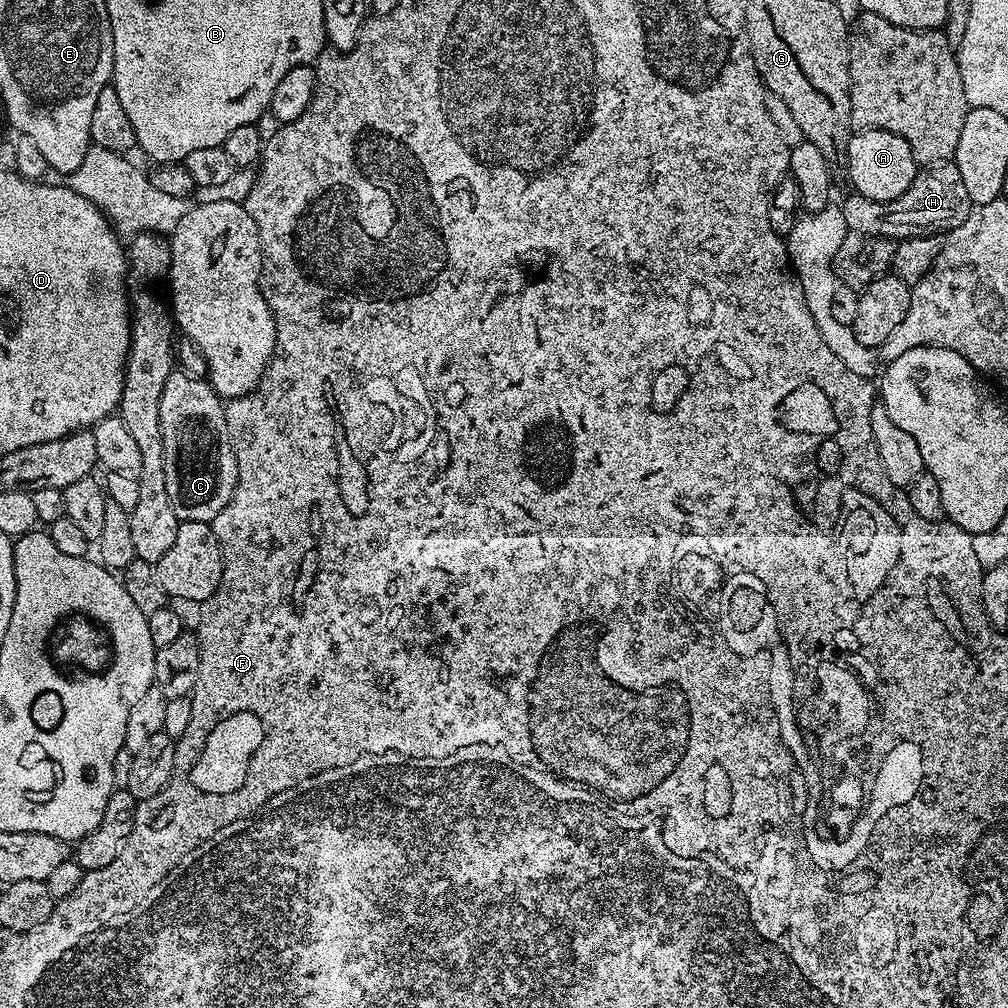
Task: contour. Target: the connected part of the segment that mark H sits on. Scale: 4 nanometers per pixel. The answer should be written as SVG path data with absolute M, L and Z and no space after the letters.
M941 162L921 167L906 194L890 202L874 202L865 196L849 194L839 207L848 231L899 242L912 236L947 234L966 222L974 205L970 194L966 194L966 185L962 182L962 174L958 174L956 163Z

